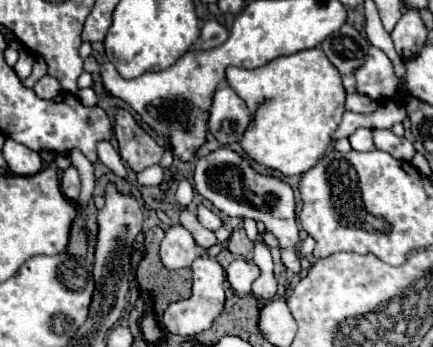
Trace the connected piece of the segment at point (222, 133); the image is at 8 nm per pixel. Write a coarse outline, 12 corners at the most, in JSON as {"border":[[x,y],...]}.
{"border":[[229,86],[213,96],[209,132],[229,146],[251,124],[245,102]]}

